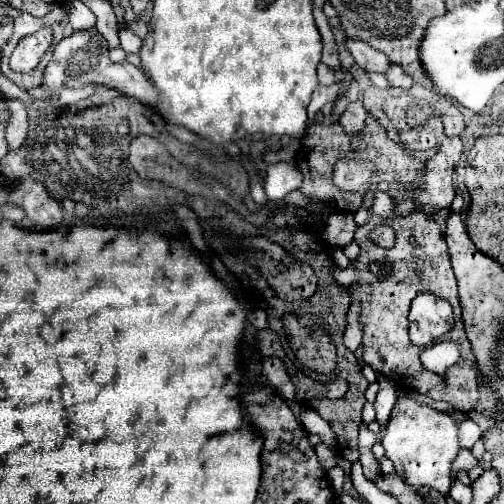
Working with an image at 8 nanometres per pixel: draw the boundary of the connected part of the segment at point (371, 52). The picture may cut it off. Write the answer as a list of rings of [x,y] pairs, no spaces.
[[[346,38],[346,48],[352,54],[354,62],[364,70],[364,72],[388,72],[390,62],[388,58],[384,58],[384,54],[380,54],[378,50],[374,50],[372,46],[368,46],[366,42],[360,40],[350,40]]]

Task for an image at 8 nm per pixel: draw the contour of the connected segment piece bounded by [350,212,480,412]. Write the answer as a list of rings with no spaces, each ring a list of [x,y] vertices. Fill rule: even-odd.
[[[414,212],[410,216],[392,216],[392,218],[384,218],[384,222],[376,222],[376,226],[390,226],[394,228],[396,232],[396,242],[392,248],[382,248],[378,246],[376,242],[368,240],[368,228],[366,224],[360,226],[356,230],[356,236],[354,240],[360,244],[362,252],[360,256],[354,260],[354,266],[360,270],[360,278],[356,284],[350,286],[350,292],[352,292],[352,298],[360,298],[360,304],[362,304],[362,316],[360,316],[360,322],[362,322],[362,330],[364,330],[364,338],[362,338],[362,344],[364,344],[364,362],[368,366],[374,368],[374,372],[390,378],[396,382],[396,386],[400,388],[406,388],[406,390],[416,390],[432,400],[446,400],[450,402],[456,410],[460,412],[470,412],[476,402],[478,402],[478,370],[476,370],[476,364],[474,364],[474,354],[472,354],[472,348],[470,348],[470,342],[466,338],[466,332],[464,332],[464,326],[462,326],[462,308],[460,308],[460,300],[458,300],[458,286],[456,286],[456,278],[454,278],[454,272],[452,272],[452,266],[450,266],[450,254],[448,254],[448,246],[444,242],[444,234],[440,230],[440,226],[430,220],[428,216],[424,216],[422,212]],[[372,262],[378,262],[384,270],[388,270],[390,274],[386,274],[384,278],[380,278],[380,274],[372,274],[370,272],[370,264]],[[418,292],[434,292],[436,296],[442,296],[446,298],[450,304],[452,304],[452,310],[454,310],[454,328],[450,334],[444,336],[444,340],[456,340],[460,342],[460,362],[454,364],[450,370],[446,370],[444,374],[436,374],[436,372],[428,372],[422,362],[420,362],[420,346],[414,346],[410,336],[408,336],[408,310],[410,310],[411,302],[414,296],[418,295]]]

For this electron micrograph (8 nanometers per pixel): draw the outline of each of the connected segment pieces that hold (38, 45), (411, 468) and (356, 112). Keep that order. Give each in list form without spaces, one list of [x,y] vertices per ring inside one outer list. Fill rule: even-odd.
[[[47,27],[39,30],[37,35],[24,37],[10,56],[10,68],[14,72],[30,72],[40,62],[51,42],[52,32]]]
[[[400,398],[390,414],[390,422],[386,426],[382,446],[386,456],[392,460],[396,474],[404,478],[410,486],[430,486],[442,494],[448,494],[452,482],[452,462],[460,452],[458,442],[458,422],[446,414],[438,412],[426,404],[414,402],[400,408]]]
[[[360,100],[348,104],[348,108],[340,116],[340,124],[344,126],[344,130],[346,130],[348,136],[360,134],[362,126],[364,126],[364,120],[366,120],[366,110],[364,110],[364,106],[362,106]]]

